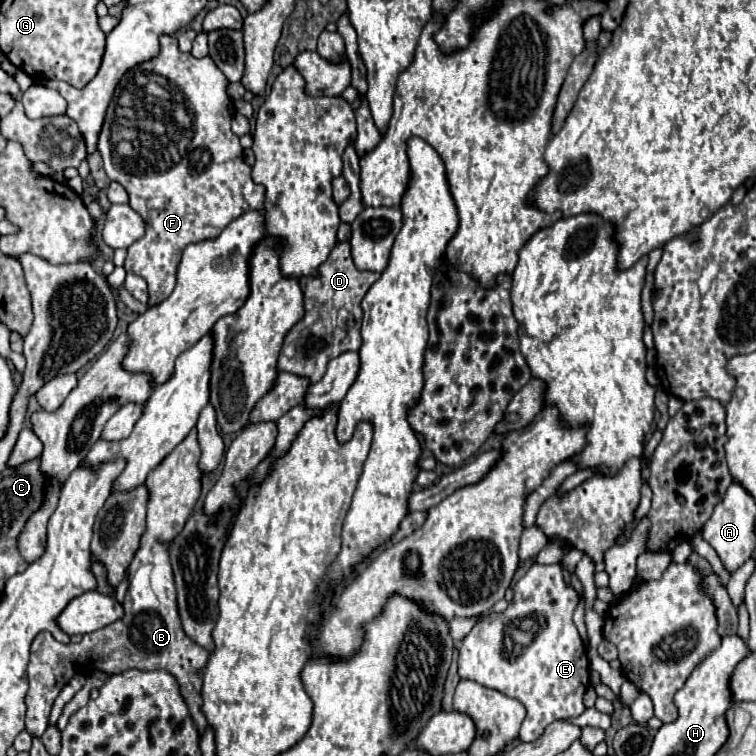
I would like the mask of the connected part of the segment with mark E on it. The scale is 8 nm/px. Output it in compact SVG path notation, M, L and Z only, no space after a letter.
M535 561L515 583L509 607L503 613L489 613L483 617L463 639L459 649L459 675L463 679L473 679L485 687L497 689L507 697L515 697L525 705L527 717L521 725L521 741L535 741L549 723L563 717L577 717L585 711L583 695L591 683L591 669L587 649L573 623L573 611L577 605L579 593L569 581L563 581L561 565L539 565Z

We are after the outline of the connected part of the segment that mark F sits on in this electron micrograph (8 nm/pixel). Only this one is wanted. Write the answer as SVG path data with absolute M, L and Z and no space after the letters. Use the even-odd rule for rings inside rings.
M161 35L159 43L159 55L131 69L117 85L97 145L105 163L107 177L127 189L129 205L145 219L145 235L127 249L125 269L141 275L147 281L149 307L161 303L173 291L175 271L187 245L219 237L223 229L237 217L245 215L247 211L261 211L265 201L265 189L253 183L251 167L243 159L243 147L239 145L239 137L231 131L235 107L227 95L227 77L221 73L221 69L217 69L211 57L197 59L191 53L179 51L175 35ZM135 71L163 75L171 83L175 83L181 93L141 93L151 99L135 101L135 93L125 93Z

